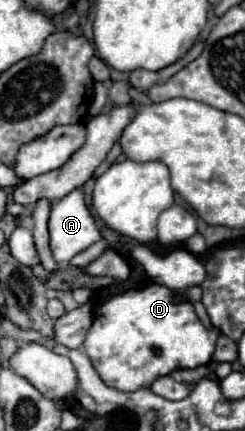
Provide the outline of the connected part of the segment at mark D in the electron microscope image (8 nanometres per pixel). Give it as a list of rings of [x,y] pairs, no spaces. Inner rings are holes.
[[[149,283],[143,289],[129,289],[111,295],[95,309],[95,319],[89,327],[85,349],[101,379],[115,389],[135,391],[149,387],[159,375],[169,375],[175,369],[199,367],[211,361],[219,329],[207,329],[189,301],[183,301],[173,289]]]

